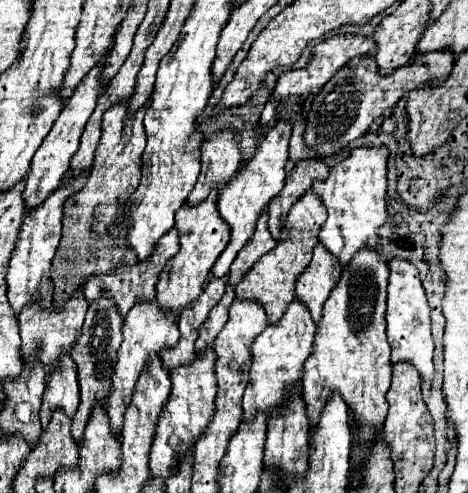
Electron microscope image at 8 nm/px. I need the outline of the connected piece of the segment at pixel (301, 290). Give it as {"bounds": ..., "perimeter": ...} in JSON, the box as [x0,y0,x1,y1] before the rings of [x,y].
{"bounds":[297,243,341,323],"perimeter":[[[319,243],[313,251],[313,261],[309,263],[307,271],[297,279],[297,299],[309,309],[315,323],[319,323],[323,315],[323,303],[329,299],[339,277],[341,265]]]}

